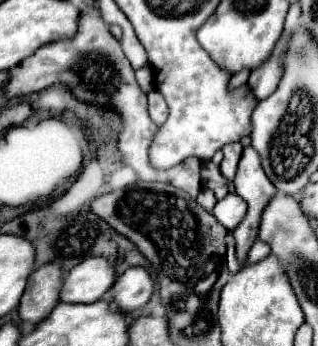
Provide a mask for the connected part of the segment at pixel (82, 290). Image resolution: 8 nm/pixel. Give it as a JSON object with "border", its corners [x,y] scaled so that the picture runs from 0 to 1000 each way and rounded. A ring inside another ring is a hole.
{"border":[[[280,743],[204,789],[192,870],[299,876],[349,835],[355,812],[355,766],[324,743]]]}

